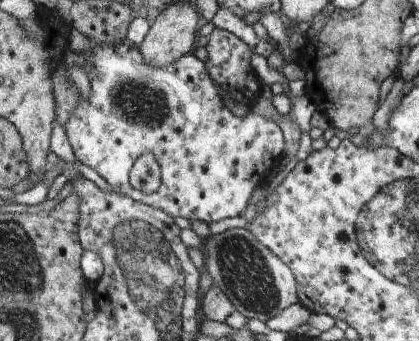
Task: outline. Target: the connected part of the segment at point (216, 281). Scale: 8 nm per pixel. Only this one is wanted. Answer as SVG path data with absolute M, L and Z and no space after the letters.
M247 226L211 235L204 243L203 254L213 285L217 285L246 318L256 318L264 323L283 309L302 301L292 269L269 247L260 243Z

